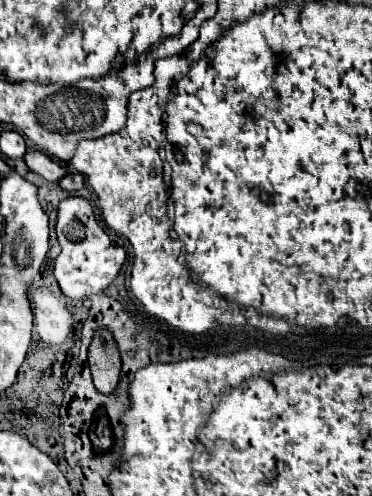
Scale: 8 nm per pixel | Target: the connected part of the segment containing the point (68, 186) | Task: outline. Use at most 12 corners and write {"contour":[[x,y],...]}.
{"contour":[[80,173],[66,175],[60,179],[64,191],[84,189],[84,177]]}

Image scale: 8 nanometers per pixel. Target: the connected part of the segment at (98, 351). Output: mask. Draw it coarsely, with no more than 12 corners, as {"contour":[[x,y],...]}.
{"contour":[[96,331],[88,347],[94,387],[112,395],[122,363],[108,331]]}

